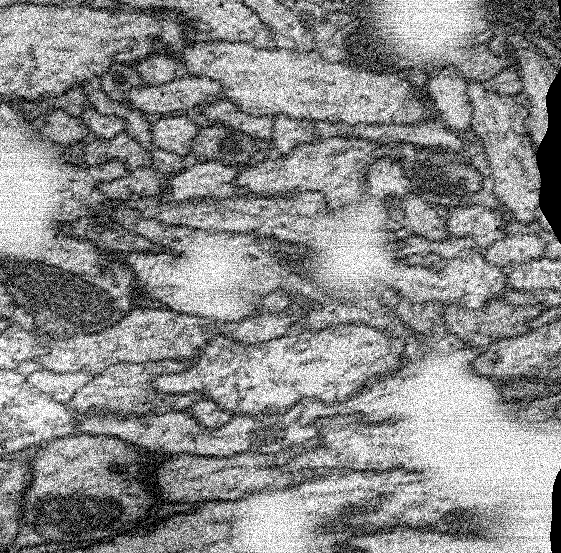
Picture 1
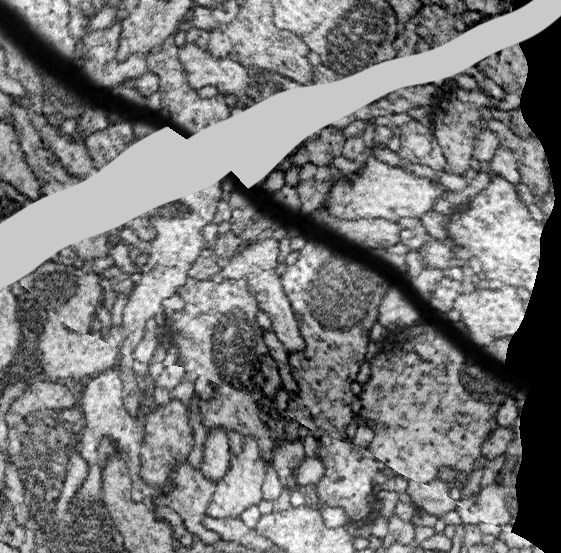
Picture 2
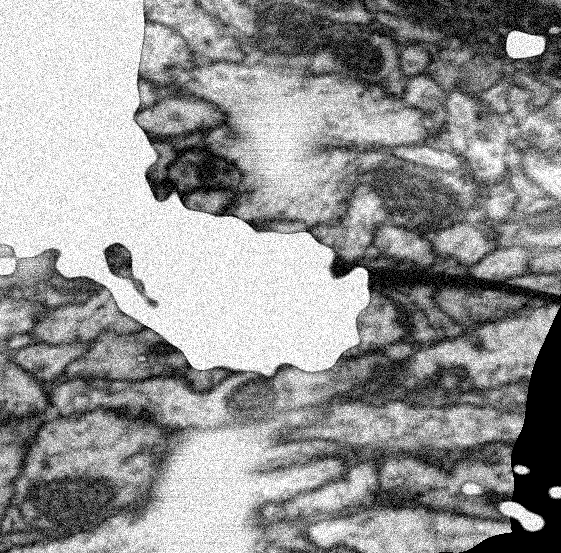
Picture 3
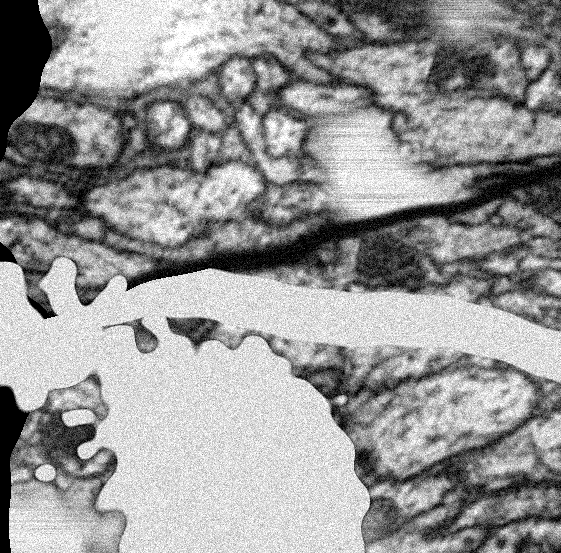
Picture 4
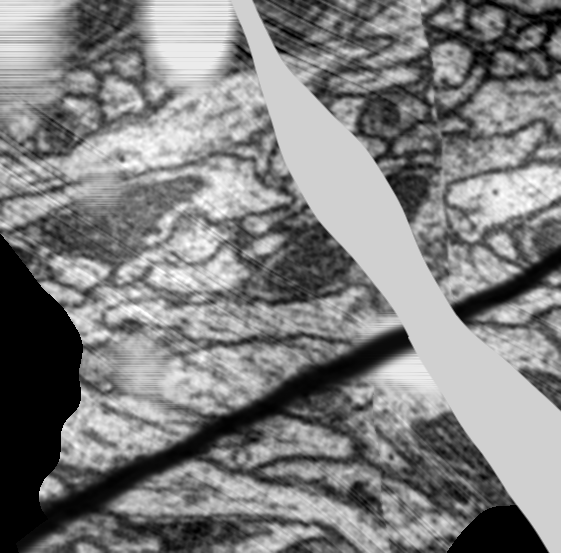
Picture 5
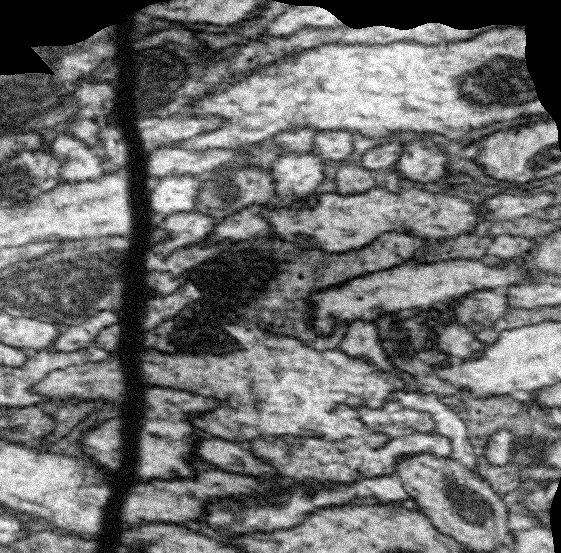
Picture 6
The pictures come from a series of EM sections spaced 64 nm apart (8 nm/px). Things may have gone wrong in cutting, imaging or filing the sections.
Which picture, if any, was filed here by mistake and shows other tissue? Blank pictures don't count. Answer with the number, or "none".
2

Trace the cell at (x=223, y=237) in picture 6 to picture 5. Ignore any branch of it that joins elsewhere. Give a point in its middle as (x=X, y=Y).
(x=427, y=138)

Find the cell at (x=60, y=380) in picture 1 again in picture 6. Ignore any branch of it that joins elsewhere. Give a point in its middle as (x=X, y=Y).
(x=395, y=421)

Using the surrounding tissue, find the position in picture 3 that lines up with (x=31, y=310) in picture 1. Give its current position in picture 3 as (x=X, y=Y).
(x=17, y=281)

